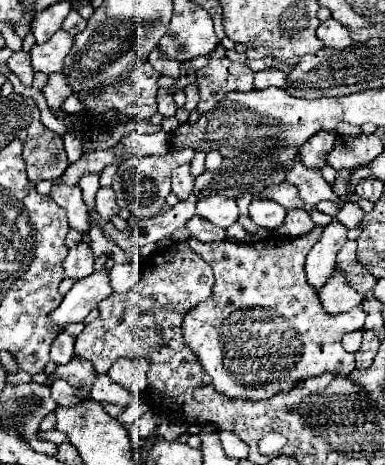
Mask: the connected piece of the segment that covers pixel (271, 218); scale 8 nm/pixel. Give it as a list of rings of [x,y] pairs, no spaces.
[[[255,197],[251,201],[251,219],[259,227],[277,229],[283,223],[285,215],[287,215],[287,211],[283,211],[283,207],[279,203],[275,203],[273,199],[259,199],[259,197]]]

